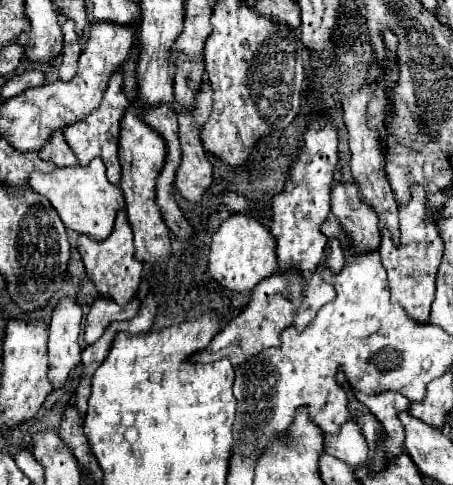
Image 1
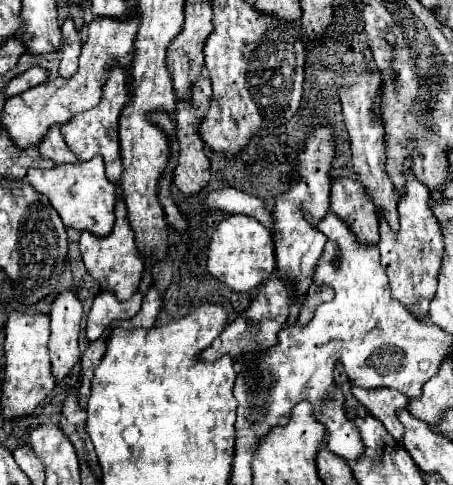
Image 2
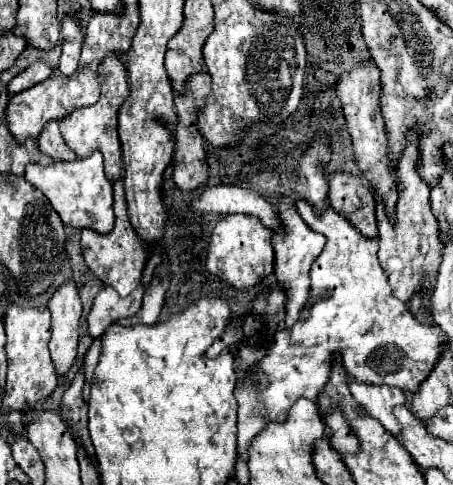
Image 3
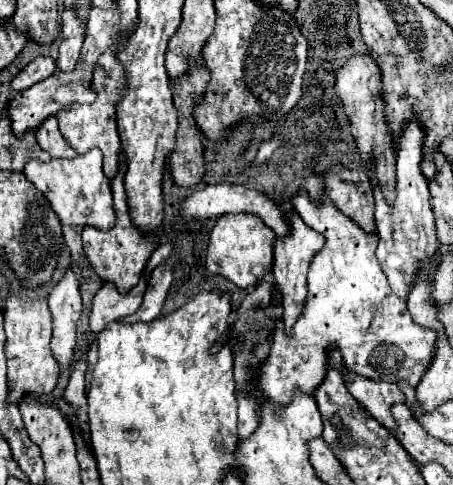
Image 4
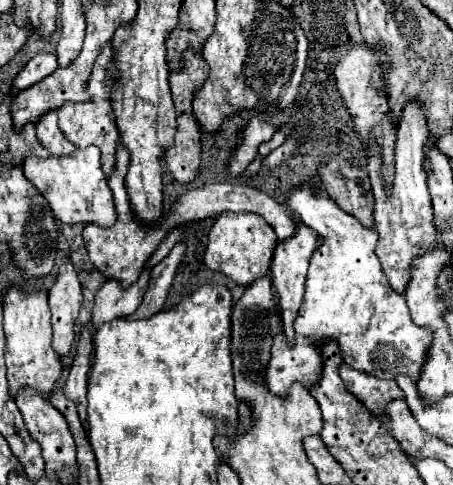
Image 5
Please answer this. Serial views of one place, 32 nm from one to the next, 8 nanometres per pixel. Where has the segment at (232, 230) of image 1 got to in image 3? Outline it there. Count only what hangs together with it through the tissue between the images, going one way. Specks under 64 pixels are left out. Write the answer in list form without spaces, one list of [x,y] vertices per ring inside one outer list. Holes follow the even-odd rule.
[[[230,214],[224,216],[212,232],[206,270],[218,276],[222,282],[234,286],[236,290],[252,290],[272,274],[274,268],[272,234],[274,232],[254,216],[230,216]]]

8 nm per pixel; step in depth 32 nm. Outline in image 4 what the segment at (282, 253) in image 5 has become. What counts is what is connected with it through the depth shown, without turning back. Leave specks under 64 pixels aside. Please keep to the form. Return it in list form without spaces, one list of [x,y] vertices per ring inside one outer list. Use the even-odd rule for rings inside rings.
[[[284,210],[284,214],[288,216],[290,224],[292,224],[292,232],[284,238],[278,238],[274,242],[274,286],[276,290],[282,294],[282,306],[284,306],[284,330],[286,334],[292,332],[292,320],[298,320],[298,304],[304,304],[306,300],[306,292],[308,292],[308,282],[306,282],[306,274],[308,274],[308,266],[312,262],[312,256],[316,256],[316,252],[324,246],[324,236],[320,236],[318,232],[314,232],[310,226],[306,226],[302,222],[302,218],[296,216],[296,212],[292,210]]]

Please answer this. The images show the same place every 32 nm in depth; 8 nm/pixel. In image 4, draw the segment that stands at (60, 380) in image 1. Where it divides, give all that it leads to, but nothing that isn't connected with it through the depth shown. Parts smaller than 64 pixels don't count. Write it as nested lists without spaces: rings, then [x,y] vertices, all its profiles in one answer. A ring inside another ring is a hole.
[[[72,270],[64,274],[58,286],[52,288],[48,306],[52,312],[52,354],[56,356],[56,362],[60,364],[60,372],[68,370],[74,360],[76,350],[76,324],[82,312],[82,298],[78,290],[78,280]]]

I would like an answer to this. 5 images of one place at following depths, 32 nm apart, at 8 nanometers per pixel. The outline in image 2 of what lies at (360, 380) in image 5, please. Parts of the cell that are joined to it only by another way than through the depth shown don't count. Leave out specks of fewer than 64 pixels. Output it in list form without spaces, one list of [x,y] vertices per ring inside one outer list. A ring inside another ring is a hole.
[[[352,386],[352,394],[358,402],[362,402],[370,410],[370,414],[374,418],[378,418],[384,424],[388,434],[392,438],[396,438],[396,444],[400,444],[400,440],[404,436],[404,428],[402,428],[396,412],[400,408],[408,406],[408,398],[404,394],[400,394],[398,390],[392,390],[392,388],[362,390],[362,388]]]

